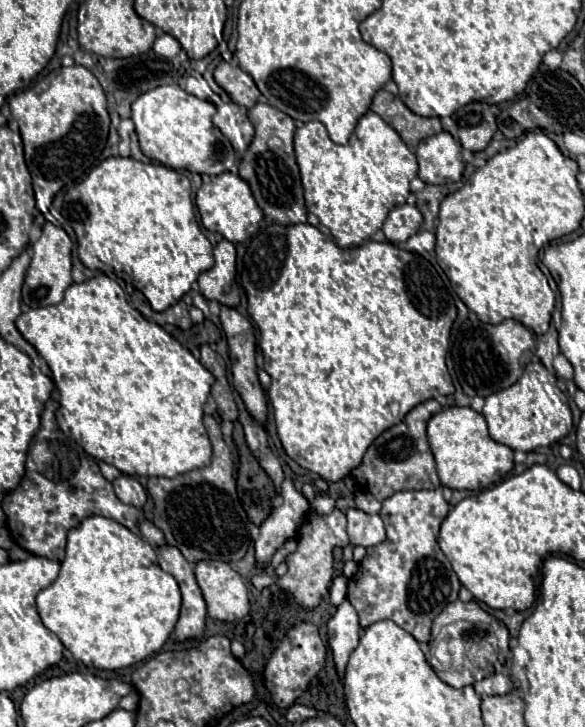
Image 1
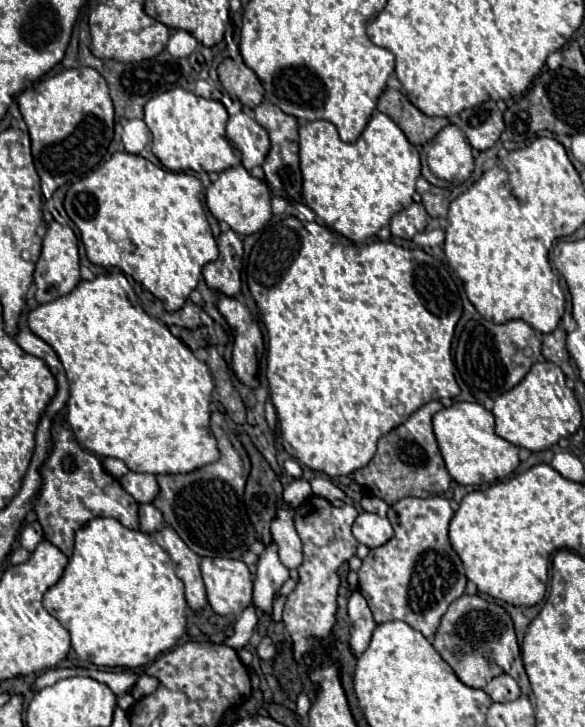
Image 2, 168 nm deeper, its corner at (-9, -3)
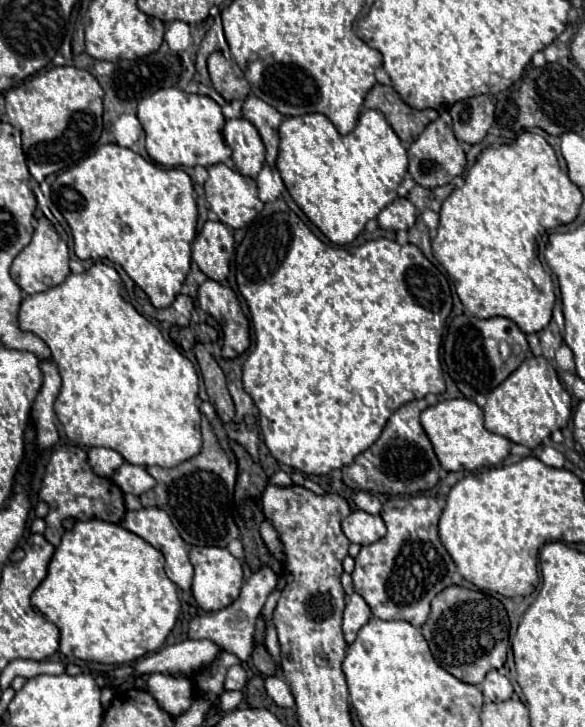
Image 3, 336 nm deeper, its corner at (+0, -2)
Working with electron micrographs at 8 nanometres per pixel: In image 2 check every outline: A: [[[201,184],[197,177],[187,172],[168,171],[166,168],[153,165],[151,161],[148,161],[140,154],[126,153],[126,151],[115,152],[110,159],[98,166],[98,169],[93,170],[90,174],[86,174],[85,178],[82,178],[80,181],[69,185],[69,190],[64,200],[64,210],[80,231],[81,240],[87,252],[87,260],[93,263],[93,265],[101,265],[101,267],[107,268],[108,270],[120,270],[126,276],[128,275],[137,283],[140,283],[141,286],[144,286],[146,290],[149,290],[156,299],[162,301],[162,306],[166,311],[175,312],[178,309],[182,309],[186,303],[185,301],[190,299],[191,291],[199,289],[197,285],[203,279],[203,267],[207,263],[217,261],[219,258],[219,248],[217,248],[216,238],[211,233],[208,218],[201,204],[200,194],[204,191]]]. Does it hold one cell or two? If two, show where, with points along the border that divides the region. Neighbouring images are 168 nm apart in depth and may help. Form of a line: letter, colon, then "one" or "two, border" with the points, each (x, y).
A: one

